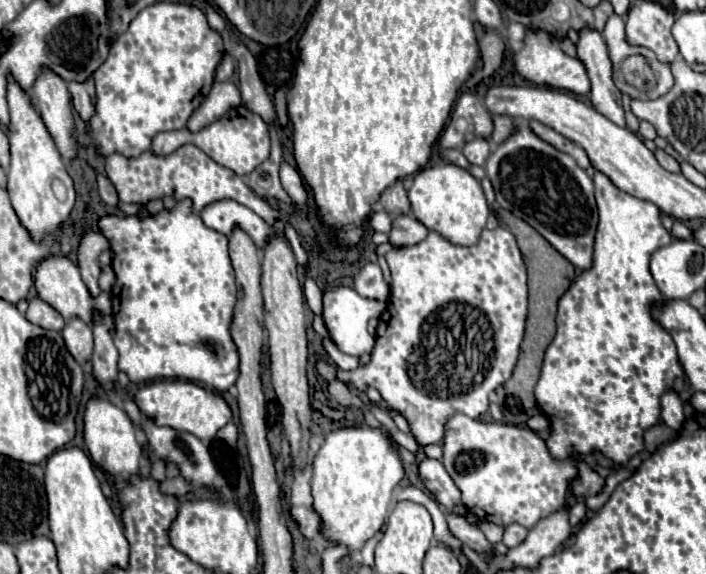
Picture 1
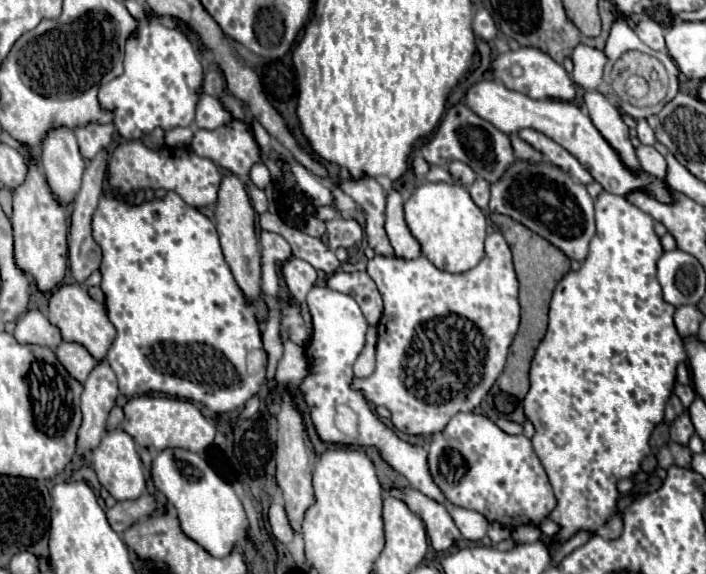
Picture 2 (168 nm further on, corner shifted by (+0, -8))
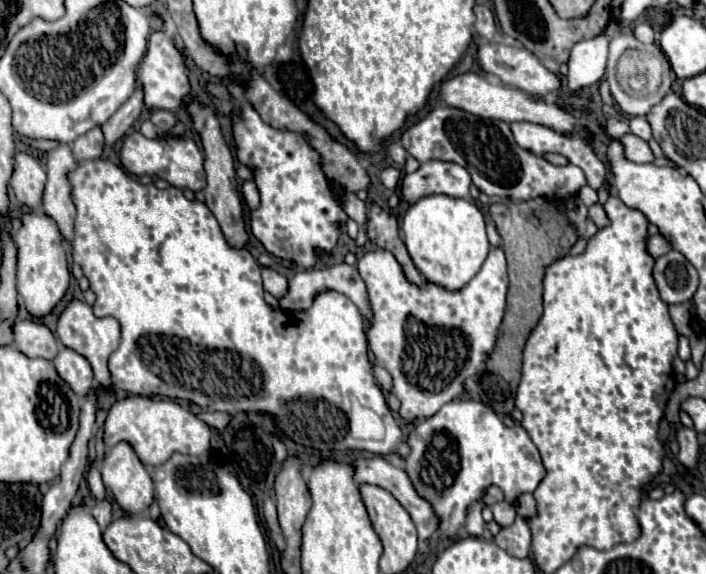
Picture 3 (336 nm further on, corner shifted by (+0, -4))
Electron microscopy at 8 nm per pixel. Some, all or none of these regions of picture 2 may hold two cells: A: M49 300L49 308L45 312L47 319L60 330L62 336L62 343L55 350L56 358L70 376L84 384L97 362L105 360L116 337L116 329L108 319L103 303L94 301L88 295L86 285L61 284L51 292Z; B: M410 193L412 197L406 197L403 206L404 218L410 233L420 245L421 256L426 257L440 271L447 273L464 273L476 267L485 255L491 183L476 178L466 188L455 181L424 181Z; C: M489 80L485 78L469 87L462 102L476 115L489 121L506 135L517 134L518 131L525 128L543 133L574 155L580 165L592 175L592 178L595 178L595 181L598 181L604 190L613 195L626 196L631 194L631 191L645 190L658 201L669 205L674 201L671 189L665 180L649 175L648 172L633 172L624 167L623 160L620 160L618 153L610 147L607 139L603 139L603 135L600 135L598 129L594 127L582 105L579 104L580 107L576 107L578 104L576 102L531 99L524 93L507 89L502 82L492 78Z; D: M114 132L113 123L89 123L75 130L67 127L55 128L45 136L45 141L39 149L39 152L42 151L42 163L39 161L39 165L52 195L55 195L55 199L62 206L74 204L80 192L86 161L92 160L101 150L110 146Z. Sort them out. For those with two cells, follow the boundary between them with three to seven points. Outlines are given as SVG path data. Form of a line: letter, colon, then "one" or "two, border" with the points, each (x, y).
A: two, border (62, 340), (77, 342), (97, 361)
B: two, border (468, 188), (471, 199), (486, 213)
C: one
D: two, border (74, 130), (79, 153), (86, 160)

